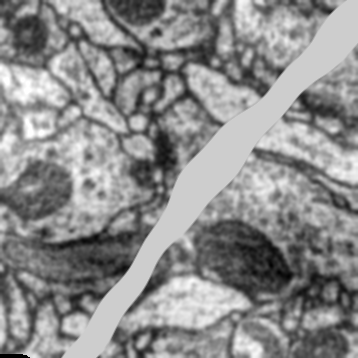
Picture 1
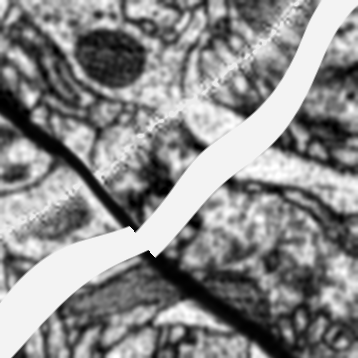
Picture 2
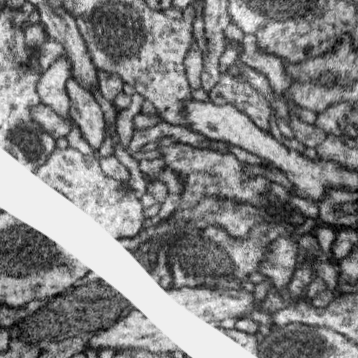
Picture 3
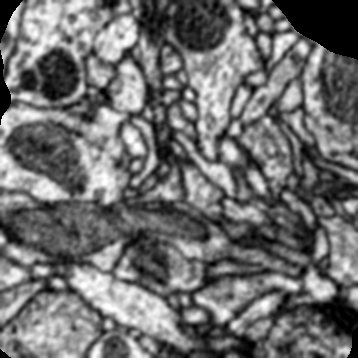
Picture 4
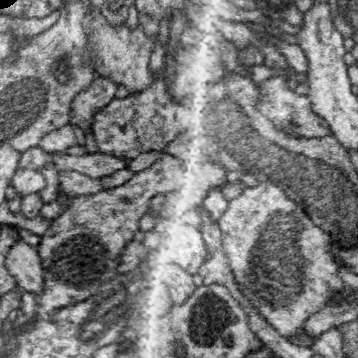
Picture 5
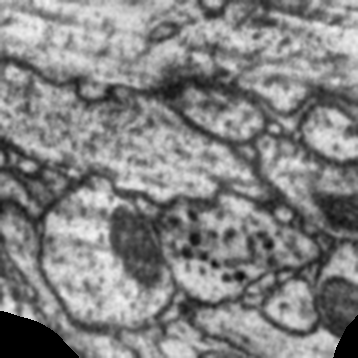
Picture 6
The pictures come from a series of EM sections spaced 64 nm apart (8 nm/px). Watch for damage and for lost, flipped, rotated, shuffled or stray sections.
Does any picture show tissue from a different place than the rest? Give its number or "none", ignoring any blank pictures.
6

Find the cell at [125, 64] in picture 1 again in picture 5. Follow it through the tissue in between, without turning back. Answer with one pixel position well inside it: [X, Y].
[134, 252]

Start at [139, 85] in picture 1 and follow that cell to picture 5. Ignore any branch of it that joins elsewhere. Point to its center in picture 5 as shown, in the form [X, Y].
[284, 263]

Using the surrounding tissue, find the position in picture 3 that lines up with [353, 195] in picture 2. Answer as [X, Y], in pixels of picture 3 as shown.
[321, 181]

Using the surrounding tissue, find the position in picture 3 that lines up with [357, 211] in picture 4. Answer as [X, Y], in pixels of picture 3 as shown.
[339, 124]

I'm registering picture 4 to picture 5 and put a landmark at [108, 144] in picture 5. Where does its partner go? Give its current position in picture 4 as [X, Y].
[264, 128]

